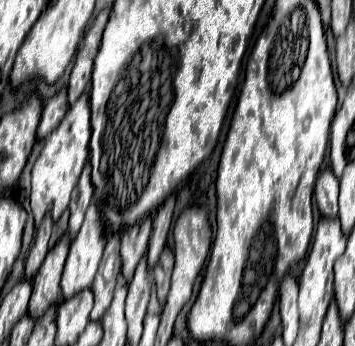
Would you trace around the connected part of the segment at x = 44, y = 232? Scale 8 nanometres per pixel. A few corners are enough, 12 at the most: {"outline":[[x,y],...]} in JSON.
{"outline":[[47,216],[27,256],[25,280],[31,280],[49,252],[53,220]]}

